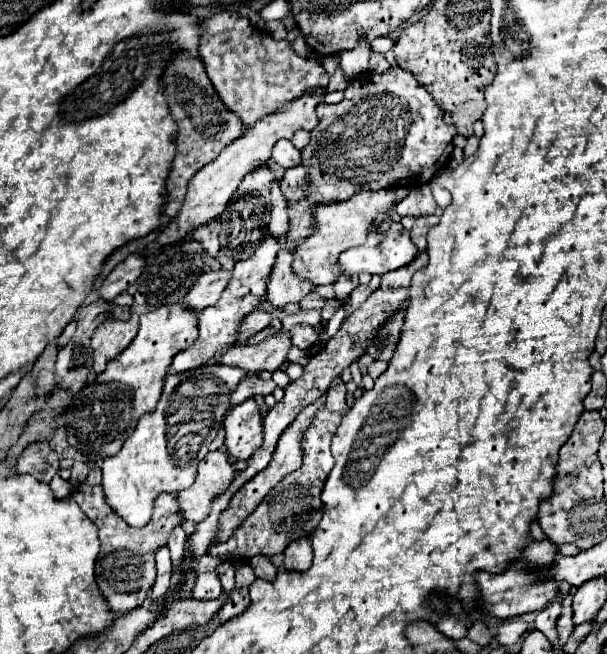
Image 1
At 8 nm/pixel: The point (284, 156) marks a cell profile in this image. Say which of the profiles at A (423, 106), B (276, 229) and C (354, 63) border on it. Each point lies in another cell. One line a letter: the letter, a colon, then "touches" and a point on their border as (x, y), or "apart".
A: touches (298, 164)
B: apart
C: apart

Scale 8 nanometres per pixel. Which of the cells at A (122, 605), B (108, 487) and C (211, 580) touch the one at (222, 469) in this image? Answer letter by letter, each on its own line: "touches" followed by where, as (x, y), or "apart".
A: touches (179, 507)
B: touches (193, 481)
C: apart

